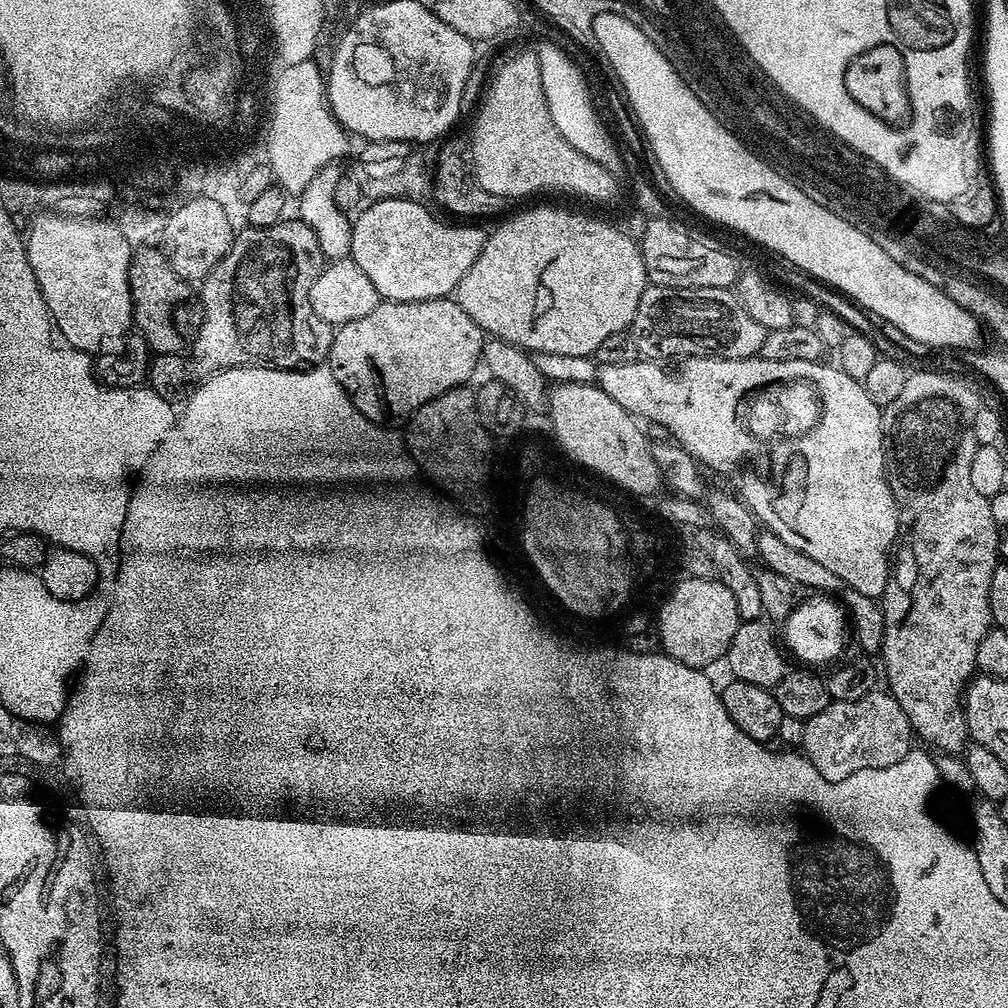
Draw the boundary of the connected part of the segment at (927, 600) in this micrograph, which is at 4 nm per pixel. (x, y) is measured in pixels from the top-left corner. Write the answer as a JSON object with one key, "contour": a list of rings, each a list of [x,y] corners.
{"contour":[[[937,370],[937,372],[915,372],[913,371],[906,378],[906,386],[901,392],[898,393],[898,398],[894,398],[894,402],[890,402],[882,410],[882,415],[880,417],[880,425],[884,431],[884,466],[888,474],[888,485],[890,490],[894,494],[896,499],[896,508],[900,512],[900,534],[898,537],[898,547],[894,552],[894,567],[890,572],[890,579],[886,590],[884,591],[882,597],[882,607],[884,609],[884,642],[882,645],[882,657],[884,656],[884,668],[882,664],[882,672],[888,675],[888,685],[886,685],[887,691],[892,695],[893,698],[898,702],[898,706],[902,706],[902,710],[906,714],[906,718],[910,722],[913,733],[917,737],[920,736],[928,744],[933,744],[934,749],[939,750],[941,753],[959,753],[961,749],[969,743],[970,737],[967,728],[967,718],[964,717],[964,693],[965,688],[967,688],[968,683],[972,680],[974,673],[977,671],[976,659],[978,658],[978,644],[982,642],[982,638],[986,638],[989,628],[993,627],[994,621],[992,618],[992,599],[990,598],[990,590],[992,589],[992,579],[994,578],[994,570],[998,566],[998,561],[1000,560],[1000,537],[1002,535],[1001,529],[996,529],[996,516],[992,513],[993,501],[987,496],[978,494],[978,489],[974,486],[973,479],[970,478],[970,465],[974,462],[974,454],[976,453],[978,447],[978,435],[975,434],[971,429],[972,425],[972,415],[973,409],[977,409],[982,405],[981,400],[973,397],[973,392],[965,388],[964,384],[957,382],[957,380],[948,379],[947,374],[944,370]]]}

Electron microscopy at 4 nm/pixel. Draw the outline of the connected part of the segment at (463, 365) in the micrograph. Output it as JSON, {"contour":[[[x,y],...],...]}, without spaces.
{"contour":[[[439,296],[433,300],[412,302],[381,299],[370,314],[354,318],[354,322],[341,324],[333,331],[326,367],[361,414],[375,424],[392,426],[395,420],[407,421],[426,402],[467,385],[476,367],[481,367],[485,341],[486,334],[478,322],[462,310],[455,298]]]}

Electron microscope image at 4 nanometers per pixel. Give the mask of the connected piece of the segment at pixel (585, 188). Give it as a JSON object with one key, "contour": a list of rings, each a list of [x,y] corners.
{"contour":[[[532,50],[510,57],[497,70],[496,77],[493,78],[492,85],[480,104],[476,125],[472,128],[470,164],[482,190],[505,198],[528,196],[539,188],[557,188],[560,192],[573,192],[574,195],[585,196],[588,200],[608,200],[615,194],[618,181],[615,175],[609,173],[598,162],[592,161],[586,154],[579,153],[558,132],[547,108],[546,94],[543,93],[539,58]]]}

